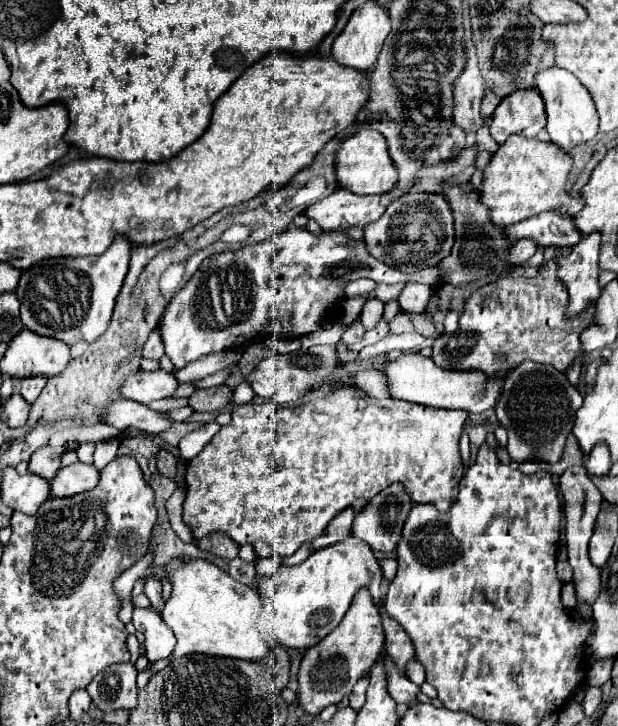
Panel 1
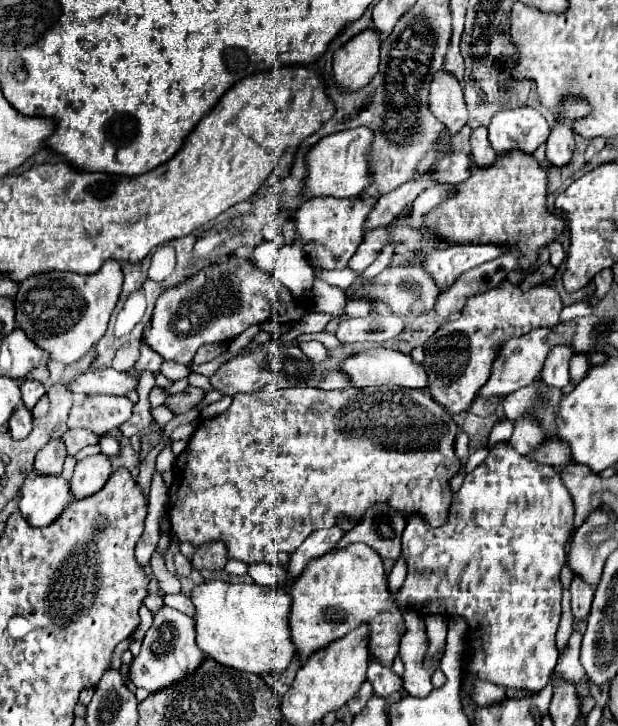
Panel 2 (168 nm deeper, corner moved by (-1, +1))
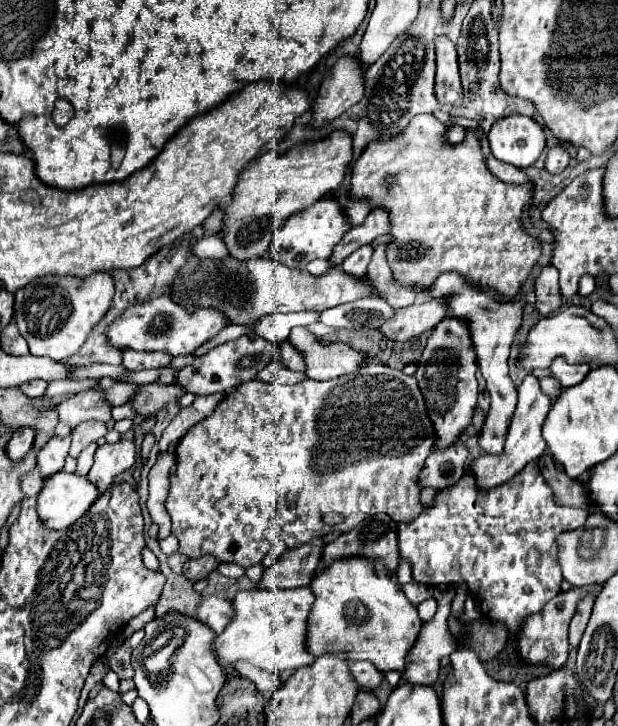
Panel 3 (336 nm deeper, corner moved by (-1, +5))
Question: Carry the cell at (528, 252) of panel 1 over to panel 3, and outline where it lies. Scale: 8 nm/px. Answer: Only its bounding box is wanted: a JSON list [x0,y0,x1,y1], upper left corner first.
[378,300,446,342]

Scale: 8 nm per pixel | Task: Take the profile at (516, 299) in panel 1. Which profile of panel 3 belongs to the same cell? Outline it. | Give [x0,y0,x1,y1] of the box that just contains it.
[414,318,478,450]

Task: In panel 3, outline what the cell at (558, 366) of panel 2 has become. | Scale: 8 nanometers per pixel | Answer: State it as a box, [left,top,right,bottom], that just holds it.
[466,376,550,488]

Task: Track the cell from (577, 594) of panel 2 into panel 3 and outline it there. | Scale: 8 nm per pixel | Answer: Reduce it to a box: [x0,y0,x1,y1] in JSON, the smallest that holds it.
[568,596,594,648]

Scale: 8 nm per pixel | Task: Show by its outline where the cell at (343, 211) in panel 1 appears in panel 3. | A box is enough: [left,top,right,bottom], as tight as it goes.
[270,196,348,270]

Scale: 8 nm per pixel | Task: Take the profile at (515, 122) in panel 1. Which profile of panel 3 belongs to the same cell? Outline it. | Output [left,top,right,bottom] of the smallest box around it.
[488,114,546,168]

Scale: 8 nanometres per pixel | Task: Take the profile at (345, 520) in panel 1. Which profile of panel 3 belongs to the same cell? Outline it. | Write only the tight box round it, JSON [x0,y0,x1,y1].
[256,538,324,590]

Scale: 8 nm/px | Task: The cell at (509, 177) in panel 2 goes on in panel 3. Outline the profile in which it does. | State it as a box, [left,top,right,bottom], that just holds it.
[350,114,542,300]

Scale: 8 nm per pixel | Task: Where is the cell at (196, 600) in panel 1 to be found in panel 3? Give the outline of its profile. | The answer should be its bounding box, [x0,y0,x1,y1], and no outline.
[214,588,316,674]

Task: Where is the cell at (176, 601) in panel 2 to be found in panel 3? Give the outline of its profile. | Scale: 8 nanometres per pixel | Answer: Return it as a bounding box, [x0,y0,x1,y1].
[198,596,232,634]

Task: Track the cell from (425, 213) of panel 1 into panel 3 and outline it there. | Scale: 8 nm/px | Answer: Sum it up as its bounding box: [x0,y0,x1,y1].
[342,246,374,278]

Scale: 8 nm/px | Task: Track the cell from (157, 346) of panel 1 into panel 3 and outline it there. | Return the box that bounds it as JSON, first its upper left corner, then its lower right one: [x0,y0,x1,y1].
[122,350,172,370]

